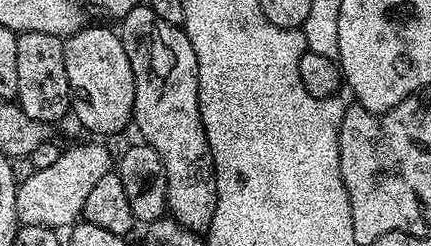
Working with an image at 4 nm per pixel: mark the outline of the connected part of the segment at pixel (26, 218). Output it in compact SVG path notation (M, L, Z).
M96 142L61 149L58 160L50 168L36 170L26 183L16 188L16 216L25 226L71 227L84 213L86 196L98 185L102 176L113 173L114 154Z

